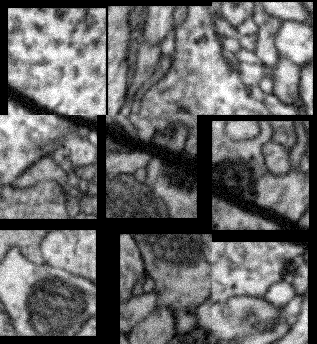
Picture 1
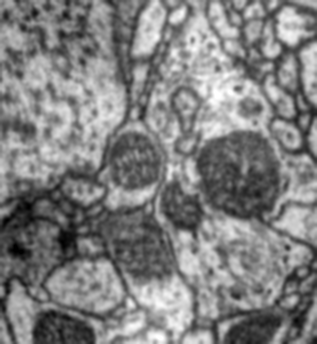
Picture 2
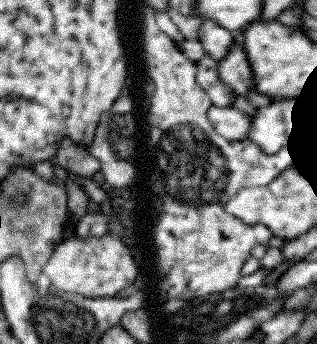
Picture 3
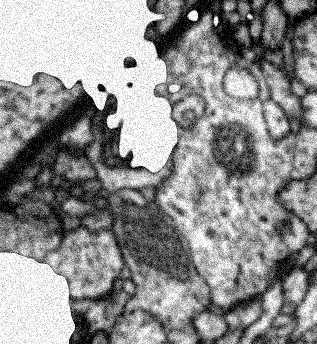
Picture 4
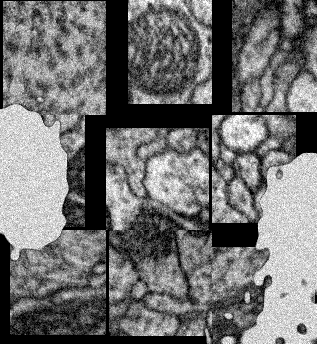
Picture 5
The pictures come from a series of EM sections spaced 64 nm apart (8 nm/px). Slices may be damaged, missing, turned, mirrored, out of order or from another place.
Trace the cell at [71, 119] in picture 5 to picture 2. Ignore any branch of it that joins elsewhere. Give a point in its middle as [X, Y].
[188, 105]

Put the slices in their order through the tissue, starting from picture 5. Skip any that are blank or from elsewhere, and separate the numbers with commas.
5, 3, 2, 1, 4

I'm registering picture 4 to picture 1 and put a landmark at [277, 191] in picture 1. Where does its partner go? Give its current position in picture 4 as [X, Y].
[285, 149]

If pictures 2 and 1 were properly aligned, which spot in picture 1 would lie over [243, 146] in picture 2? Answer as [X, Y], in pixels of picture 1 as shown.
[234, 169]

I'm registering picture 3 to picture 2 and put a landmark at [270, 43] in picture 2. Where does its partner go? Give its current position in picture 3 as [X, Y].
[212, 27]

